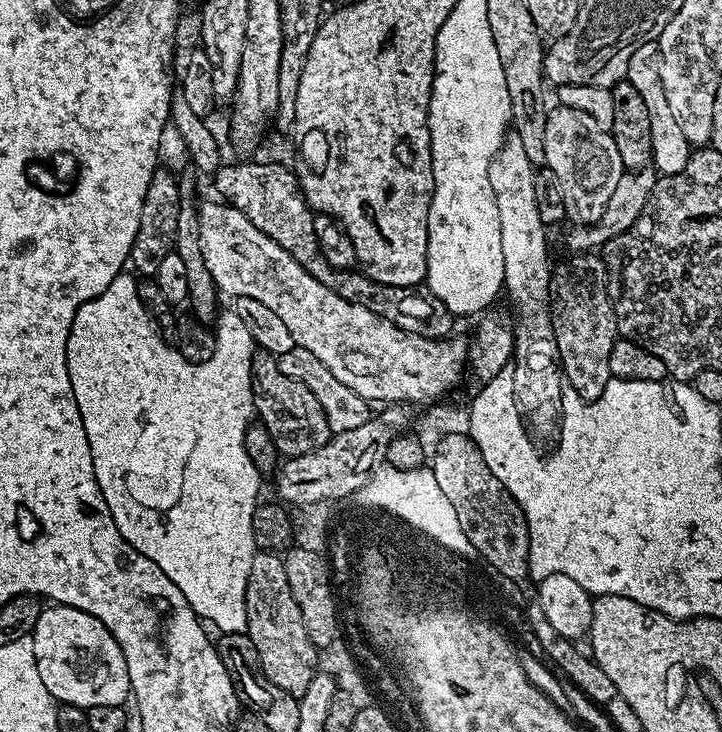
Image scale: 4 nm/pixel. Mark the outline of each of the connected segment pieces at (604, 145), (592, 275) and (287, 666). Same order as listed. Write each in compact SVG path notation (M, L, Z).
M560 104L548 113L546 122L546 146L544 147L543 163L548 163L556 184L560 187L560 196L564 199L564 208L568 216L577 225L596 224L598 218L610 206L610 198L618 182L626 171L622 158L618 158L618 146L614 146L614 138L607 132L598 132L580 110L570 110L570 106Z
M592 252L567 258L566 262L555 265L549 288L552 333L567 385L585 403L592 403L602 396L603 390L613 379L610 374L610 353L619 337L617 316L608 292L607 268L603 259Z
M257 551L246 586L246 618L246 635L254 642L254 650L258 650L265 678L274 682L278 690L286 690L286 694L297 698L304 696L318 671L318 649L310 642L310 634L306 634L302 622L302 610L298 610L298 602L294 602L294 594L290 594L283 555Z

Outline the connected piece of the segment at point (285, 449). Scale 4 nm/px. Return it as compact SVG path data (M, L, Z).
M256 350L252 353L252 374L254 388L258 393L258 399L254 404L255 415L270 434L276 451L281 457L291 458L310 454L326 446L326 442L331 440L334 434L326 422L322 402L314 398L310 386L282 374L279 359L271 352L263 350Z

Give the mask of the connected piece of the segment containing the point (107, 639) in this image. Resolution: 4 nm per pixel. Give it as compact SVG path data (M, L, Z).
M52 604L41 607L40 617L30 635L34 642L38 674L46 690L50 690L50 694L61 705L73 704L87 710L94 706L121 706L125 703L124 699L129 699L132 687L130 674L126 670L126 658L110 630L106 630L106 626L98 622L98 618L65 604Z

